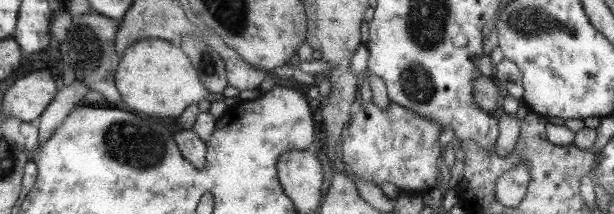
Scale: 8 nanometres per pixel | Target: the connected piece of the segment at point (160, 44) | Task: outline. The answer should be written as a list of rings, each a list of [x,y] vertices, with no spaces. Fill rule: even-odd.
[[[141,39],[123,49],[122,54],[115,85],[121,98],[125,98],[125,104],[133,110],[155,116],[179,117],[185,108],[199,100],[214,102],[224,98],[221,92],[209,92],[201,82],[199,72],[185,58],[185,53],[165,39]]]

